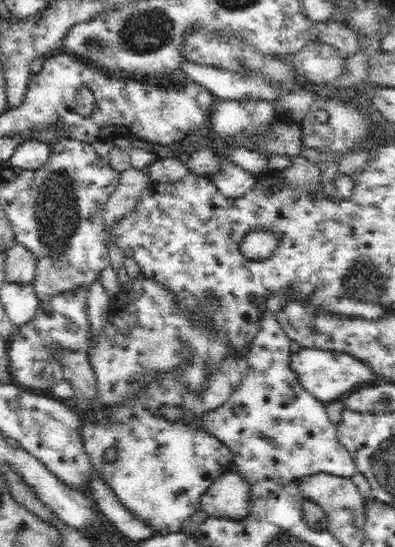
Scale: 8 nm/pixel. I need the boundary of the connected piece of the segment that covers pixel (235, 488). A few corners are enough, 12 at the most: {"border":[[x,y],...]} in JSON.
{"border":[[234,470],[201,495],[209,517],[245,519],[251,486]]}

